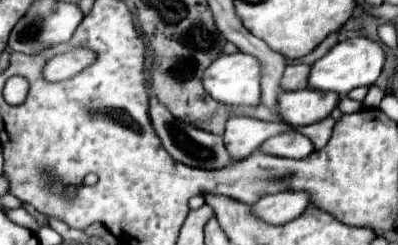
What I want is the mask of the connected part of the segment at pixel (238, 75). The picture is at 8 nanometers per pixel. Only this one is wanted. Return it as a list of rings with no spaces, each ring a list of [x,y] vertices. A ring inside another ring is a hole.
[[[221,55],[205,71],[203,85],[211,97],[227,105],[257,107],[261,103],[261,63],[253,55]]]

